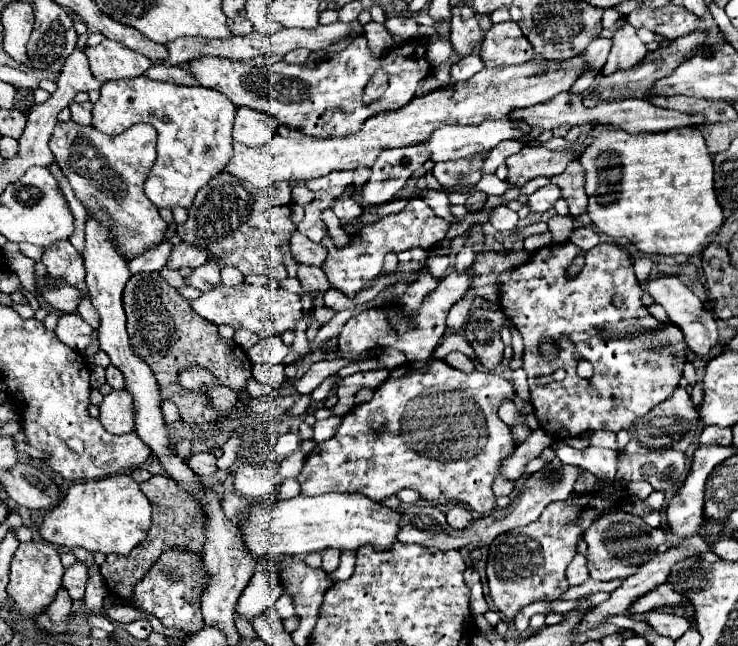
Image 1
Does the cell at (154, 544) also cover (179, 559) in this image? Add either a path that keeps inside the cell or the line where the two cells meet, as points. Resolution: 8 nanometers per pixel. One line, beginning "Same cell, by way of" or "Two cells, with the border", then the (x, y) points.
Two cells, with the border (110, 596), (130, 599), (135, 585), (148, 573), (148, 570), (158, 560), (160, 554), (168, 548), (190, 549), (192, 552), (202, 553)

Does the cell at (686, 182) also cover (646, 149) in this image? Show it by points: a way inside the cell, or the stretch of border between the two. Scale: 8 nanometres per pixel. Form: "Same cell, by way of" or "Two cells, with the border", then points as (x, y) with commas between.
Same cell, by way of (670, 164)

